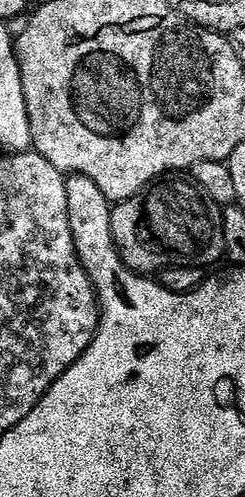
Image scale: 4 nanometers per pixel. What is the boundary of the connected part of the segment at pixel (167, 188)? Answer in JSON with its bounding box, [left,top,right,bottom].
[111,178,225,274]

